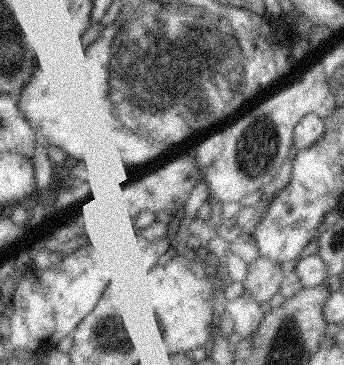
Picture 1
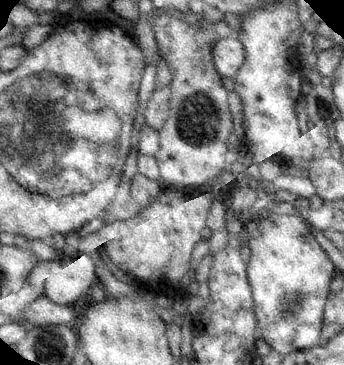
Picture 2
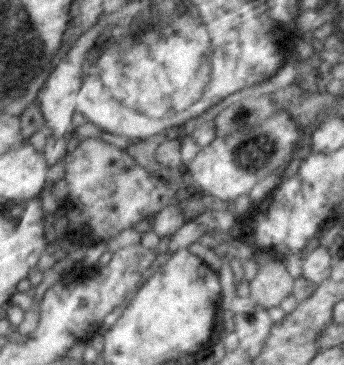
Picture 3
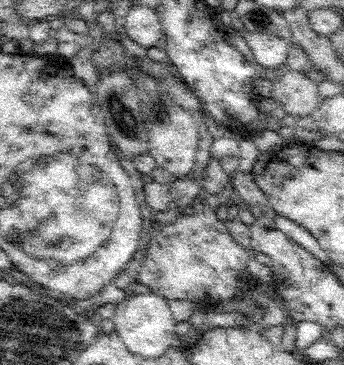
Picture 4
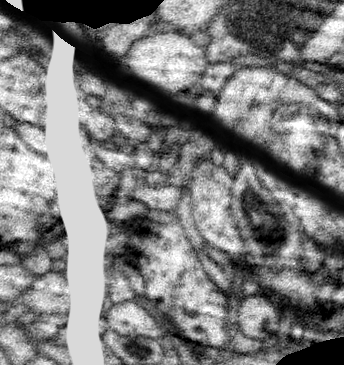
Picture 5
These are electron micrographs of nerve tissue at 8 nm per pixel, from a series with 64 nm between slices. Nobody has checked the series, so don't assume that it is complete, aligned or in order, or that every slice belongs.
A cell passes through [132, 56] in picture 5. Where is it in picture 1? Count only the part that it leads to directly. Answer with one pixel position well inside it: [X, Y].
[1, 177]

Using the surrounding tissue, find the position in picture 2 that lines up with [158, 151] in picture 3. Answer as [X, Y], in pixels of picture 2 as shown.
[134, 196]

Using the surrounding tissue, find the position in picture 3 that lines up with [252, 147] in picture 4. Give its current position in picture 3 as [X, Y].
[217, 247]

